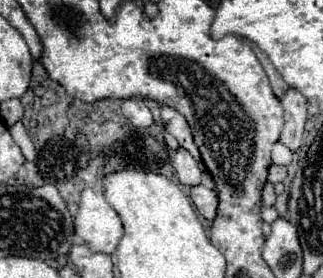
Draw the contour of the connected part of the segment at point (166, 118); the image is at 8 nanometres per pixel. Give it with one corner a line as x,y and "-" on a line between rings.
163,105
163,107
161,107
161,123
163,123
163,127
179,141
179,145
181,145
185,151
191,153
191,157
199,163
201,171
203,171
207,177
211,177
209,171
205,169
205,163
201,161
201,153
199,153
199,149
197,149
197,145
195,145
195,141
193,141
191,127
189,127
189,123
185,121
185,117
183,117
179,111
175,111
173,107

